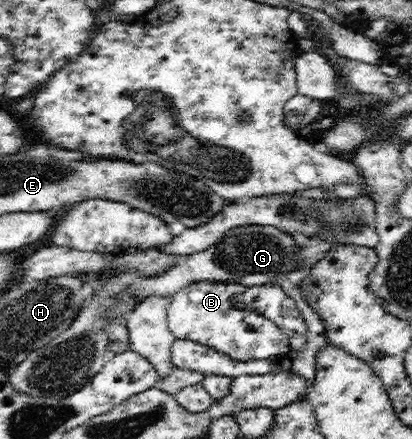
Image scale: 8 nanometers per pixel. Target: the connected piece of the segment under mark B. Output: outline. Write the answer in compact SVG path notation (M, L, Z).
M197 281L187 284L171 296L168 308L168 327L177 339L195 341L223 354L233 362L268 360L279 355L288 356L290 336L275 322L263 316L254 306L242 306L237 296L246 287L217 281Z

